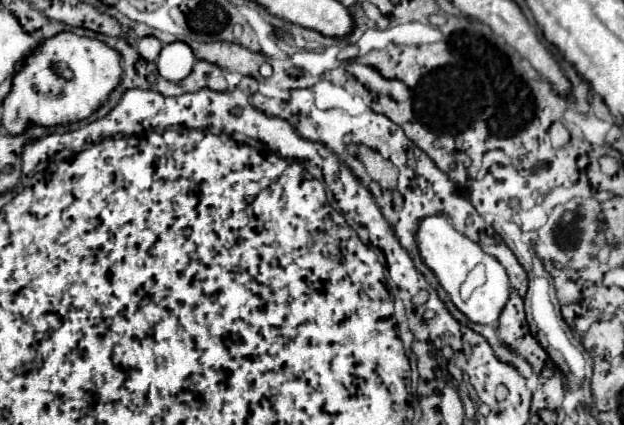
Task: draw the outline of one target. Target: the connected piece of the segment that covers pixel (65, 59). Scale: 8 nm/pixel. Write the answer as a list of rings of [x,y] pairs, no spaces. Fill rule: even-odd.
[[[61,32],[53,38],[43,40],[37,52],[27,58],[23,70],[13,76],[13,88],[3,100],[1,122],[7,132],[15,136],[27,128],[27,122],[55,126],[83,120],[107,100],[111,90],[119,84],[121,72],[121,56],[117,54],[117,50],[93,38],[83,38],[73,32]],[[55,64],[65,64],[73,76],[69,80],[55,76]]]

